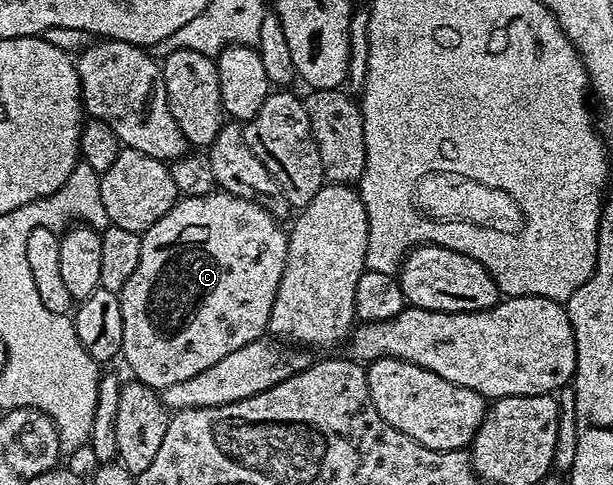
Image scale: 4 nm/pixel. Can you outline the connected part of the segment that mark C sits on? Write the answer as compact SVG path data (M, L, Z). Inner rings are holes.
M215 190L210 196L187 196L178 199L177 204L171 206L171 210L167 210L167 214L163 214L163 218L159 218L159 222L155 222L155 226L151 226L144 232L141 238L141 249L139 250L139 266L135 266L135 274L131 274L131 278L127 278L127 286L123 286L123 290L119 293L121 309L123 310L123 346L121 347L121 356L123 360L129 363L129 368L133 371L132 375L136 379L147 385L148 388L156 388L158 390L167 386L175 386L175 382L187 382L187 378L195 378L195 374L200 374L203 370L207 370L207 366L215 366L215 362L219 362L219 358L227 358L227 354L231 350L239 350L239 346L247 346L266 335L269 319L271 318L271 306L275 302L275 294L279 290L279 282L283 278L283 266L287 258L287 250L289 249L289 238L286 229L284 227L281 229L277 224L280 224L278 217L272 216L266 208L260 208L254 200L244 200L238 196L232 196L229 192Z

